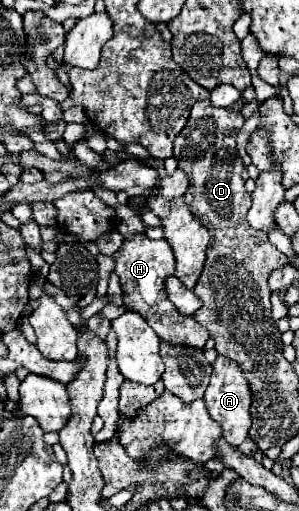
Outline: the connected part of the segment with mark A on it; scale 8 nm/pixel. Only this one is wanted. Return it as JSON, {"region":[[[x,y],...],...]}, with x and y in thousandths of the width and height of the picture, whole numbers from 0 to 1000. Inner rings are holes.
{"region":[[[746,695],[719,703],[706,746],[686,765],[686,793],[699,812],[746,836],[746,859],[779,875],[799,875],[819,863],[839,832],[839,761],[806,730],[806,718],[779,703]]]}

